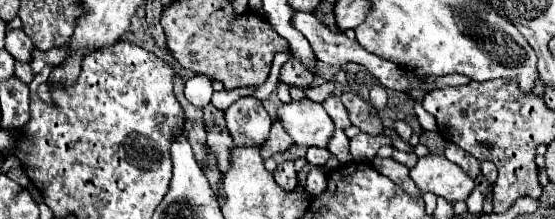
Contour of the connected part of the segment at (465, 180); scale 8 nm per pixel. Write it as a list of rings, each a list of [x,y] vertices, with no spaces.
[[[438,154],[418,158],[410,176],[422,192],[434,192],[436,196],[444,196],[448,202],[466,200],[476,188],[476,182],[458,164]]]

